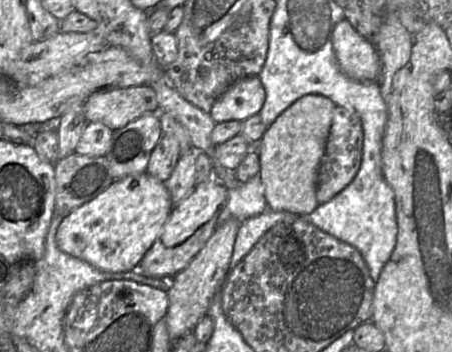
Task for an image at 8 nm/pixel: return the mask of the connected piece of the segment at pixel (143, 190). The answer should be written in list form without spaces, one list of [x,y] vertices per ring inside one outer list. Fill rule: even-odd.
[[[146,172],[115,179],[103,192],[63,218],[56,243],[61,251],[99,270],[131,271],[159,236],[173,207],[165,184]]]

